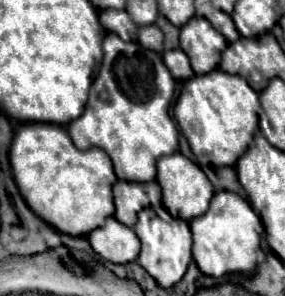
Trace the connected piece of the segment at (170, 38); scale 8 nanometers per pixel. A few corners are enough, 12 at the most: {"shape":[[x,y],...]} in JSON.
{"shape":[[167,18],[155,22],[165,34],[165,50],[179,46],[179,28],[171,26]]}

